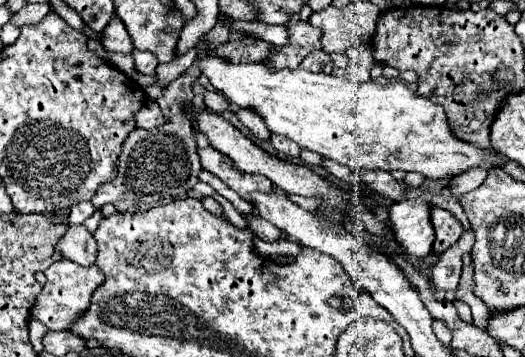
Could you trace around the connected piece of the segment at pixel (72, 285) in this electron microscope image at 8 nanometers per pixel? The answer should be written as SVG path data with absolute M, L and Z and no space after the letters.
M68 259L52 263L44 271L44 275L46 275L46 285L42 287L42 293L38 295L32 307L32 317L42 321L50 331L70 329L72 323L78 321L78 315L82 315L90 307L92 291L96 291L96 287L104 283L104 273L98 267L82 267Z

